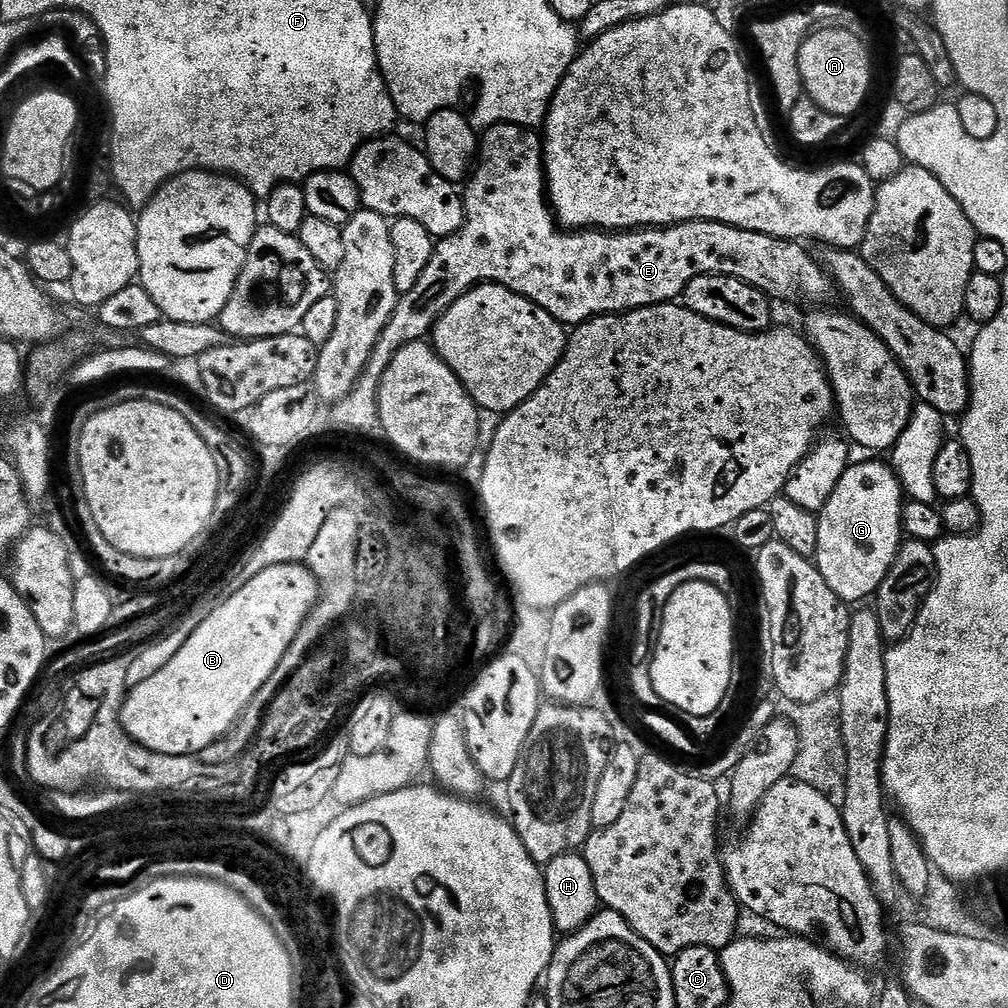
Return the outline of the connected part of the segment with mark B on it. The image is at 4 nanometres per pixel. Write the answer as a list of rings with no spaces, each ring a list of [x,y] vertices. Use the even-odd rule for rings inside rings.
[[[304,562],[270,566],[250,578],[238,594],[222,601],[210,618],[186,638],[182,650],[178,650],[158,674],[146,678],[146,682],[135,685],[125,695],[124,707],[118,713],[129,739],[141,748],[164,755],[195,757],[209,751],[240,719],[248,703],[266,684],[266,678],[278,670],[282,654],[286,654],[290,642],[294,642],[302,622],[319,598],[320,583]]]

